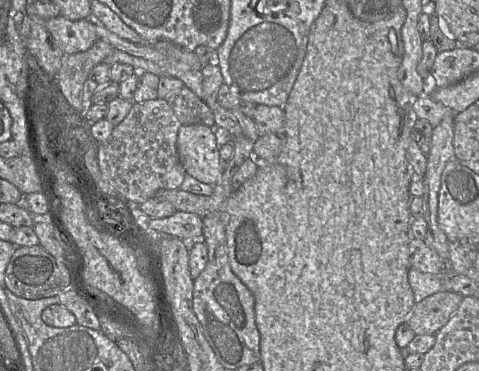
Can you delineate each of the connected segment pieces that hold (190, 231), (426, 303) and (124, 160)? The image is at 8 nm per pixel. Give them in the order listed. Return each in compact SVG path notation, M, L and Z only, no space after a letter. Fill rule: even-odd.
M178 210L170 217L150 219L149 228L180 238L186 243L196 242L203 236L202 218L195 213Z
M441 290L416 303L407 323L415 335L436 334L457 311L463 296L451 290Z
M165 99L135 102L127 116L114 127L110 136L98 145L99 167L104 178L129 202L141 204L152 198L159 189L178 189L184 181L184 170L177 151L179 119Z

